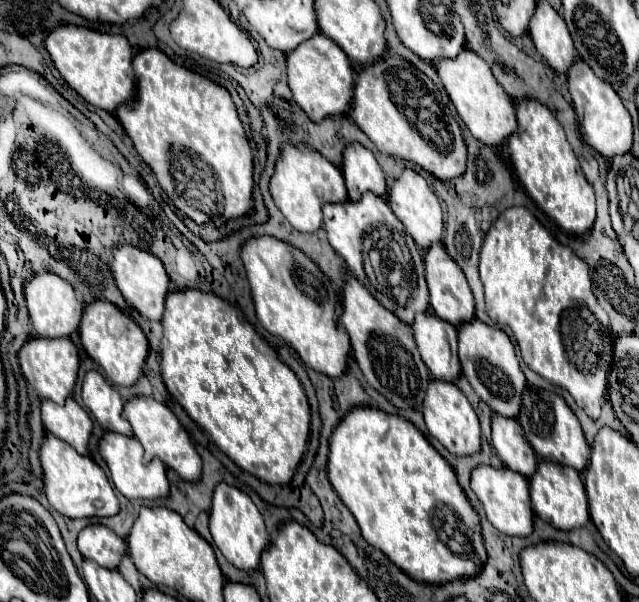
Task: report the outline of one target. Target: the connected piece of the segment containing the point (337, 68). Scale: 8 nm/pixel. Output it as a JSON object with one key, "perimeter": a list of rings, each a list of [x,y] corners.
{"perimeter":[[[316,33],[312,39],[300,43],[288,53],[288,85],[292,89],[294,101],[310,119],[322,121],[328,115],[340,115],[350,107],[352,101],[354,73],[350,59],[332,39]]]}

